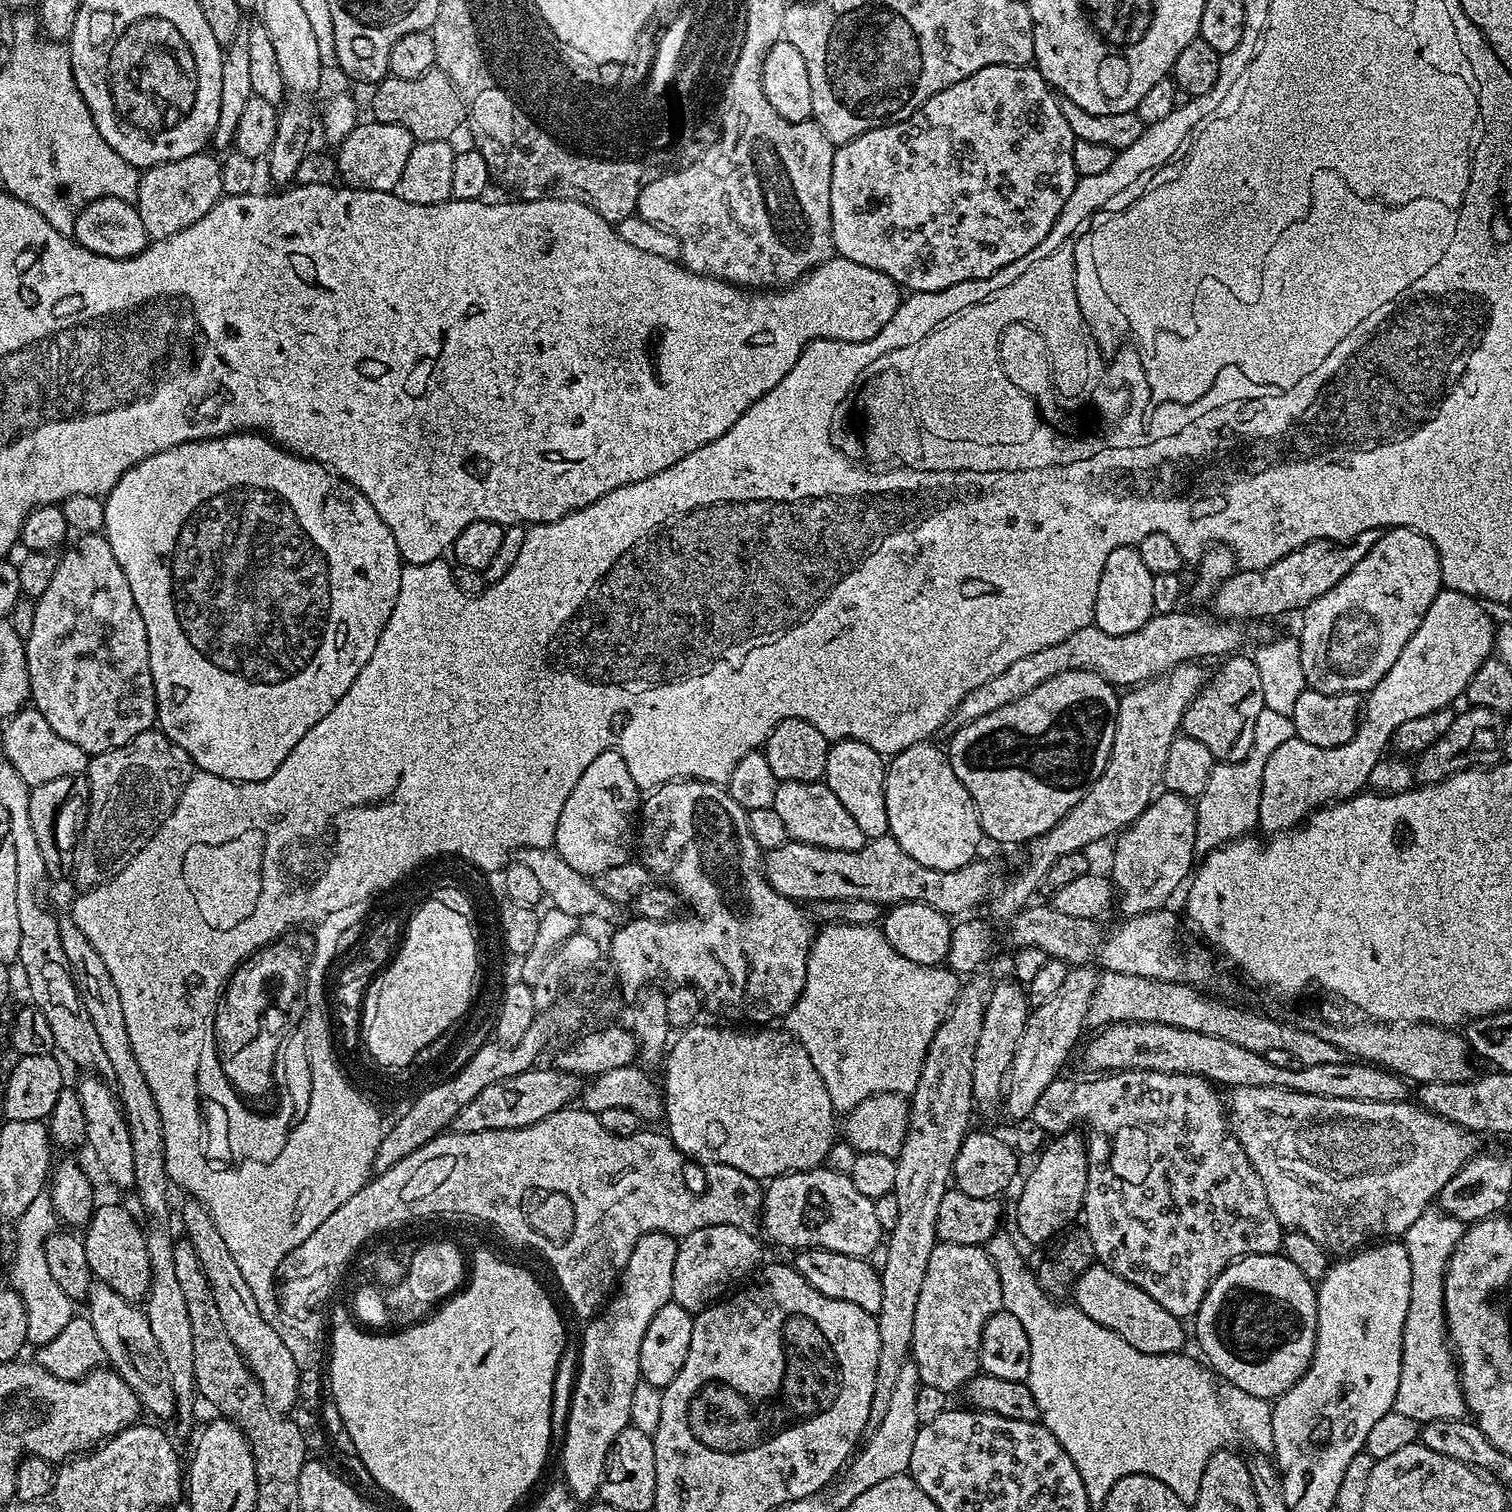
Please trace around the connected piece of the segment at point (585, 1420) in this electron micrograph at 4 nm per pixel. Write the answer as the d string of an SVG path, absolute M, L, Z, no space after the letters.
M648 1232L634 1246L623 1272L618 1276L618 1287L614 1295L603 1305L602 1311L591 1317L584 1328L584 1341L578 1344L579 1372L569 1406L567 1432L564 1433L563 1448L558 1453L564 1467L562 1480L567 1484L573 1500L588 1502L599 1493L604 1477L604 1467L610 1446L618 1434L630 1424L630 1401L634 1386L640 1381L640 1351L642 1338L646 1338L646 1326L650 1326L654 1314L672 1300L674 1286L674 1258L678 1247L677 1237L665 1232Z

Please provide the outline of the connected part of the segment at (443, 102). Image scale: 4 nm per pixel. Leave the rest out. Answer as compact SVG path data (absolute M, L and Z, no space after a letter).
M433 70L418 78L398 78L389 74L379 81L371 89L371 92L371 119L378 124L393 124L394 126L402 126L402 130L410 130L413 141L451 141L452 135L463 124L465 127L466 109L464 100L445 72Z

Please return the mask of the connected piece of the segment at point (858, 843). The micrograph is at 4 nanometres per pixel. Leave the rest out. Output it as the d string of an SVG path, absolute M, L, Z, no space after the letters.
M779 781L771 808L778 810L789 837L803 844L830 850L858 850L866 843L862 830L858 830L858 825L854 823L854 818L850 818L846 806L842 806L842 802L834 798L827 783Z

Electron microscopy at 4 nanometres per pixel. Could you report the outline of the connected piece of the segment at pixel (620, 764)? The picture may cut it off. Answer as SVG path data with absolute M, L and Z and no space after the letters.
M609 750L598 754L586 766L578 786L570 790L562 814L558 814L558 830L554 851L574 870L595 878L614 866L622 866L634 852L634 825L642 808L642 792L628 769L625 753Z

